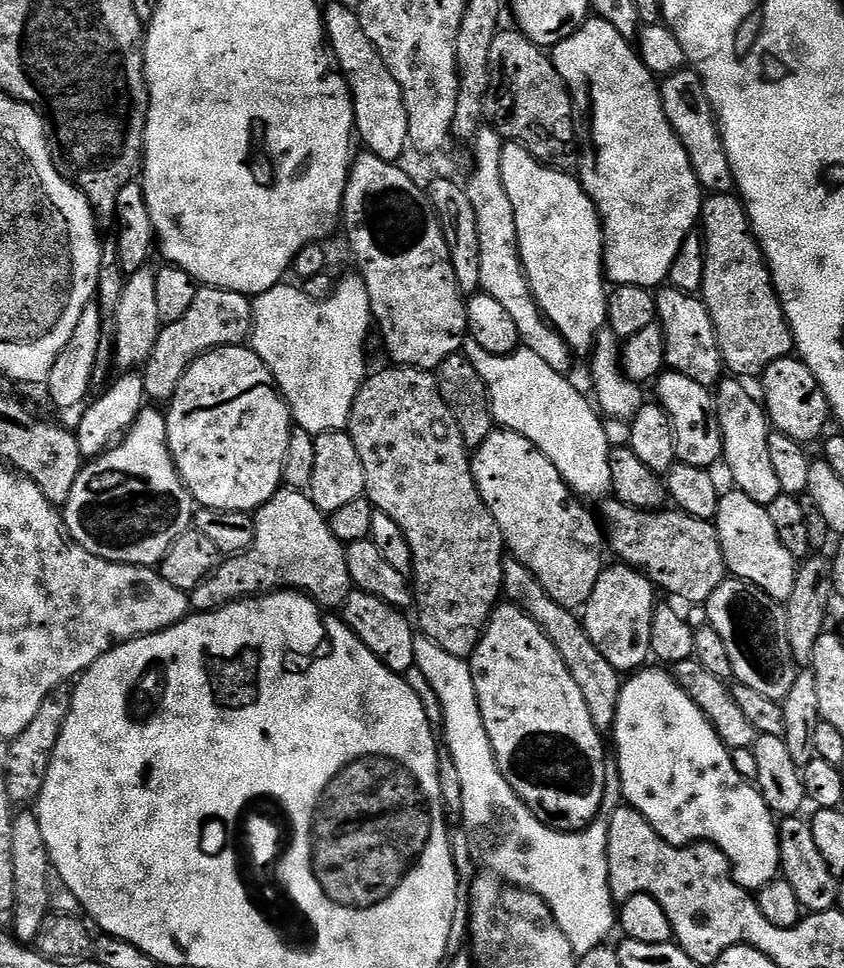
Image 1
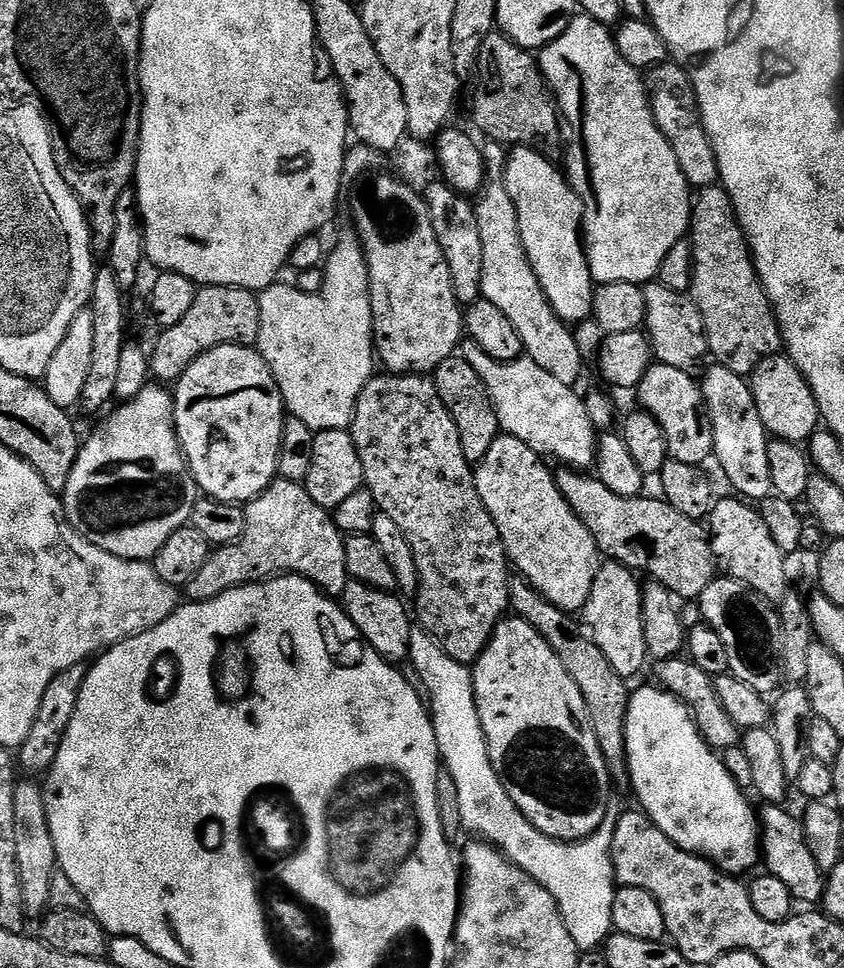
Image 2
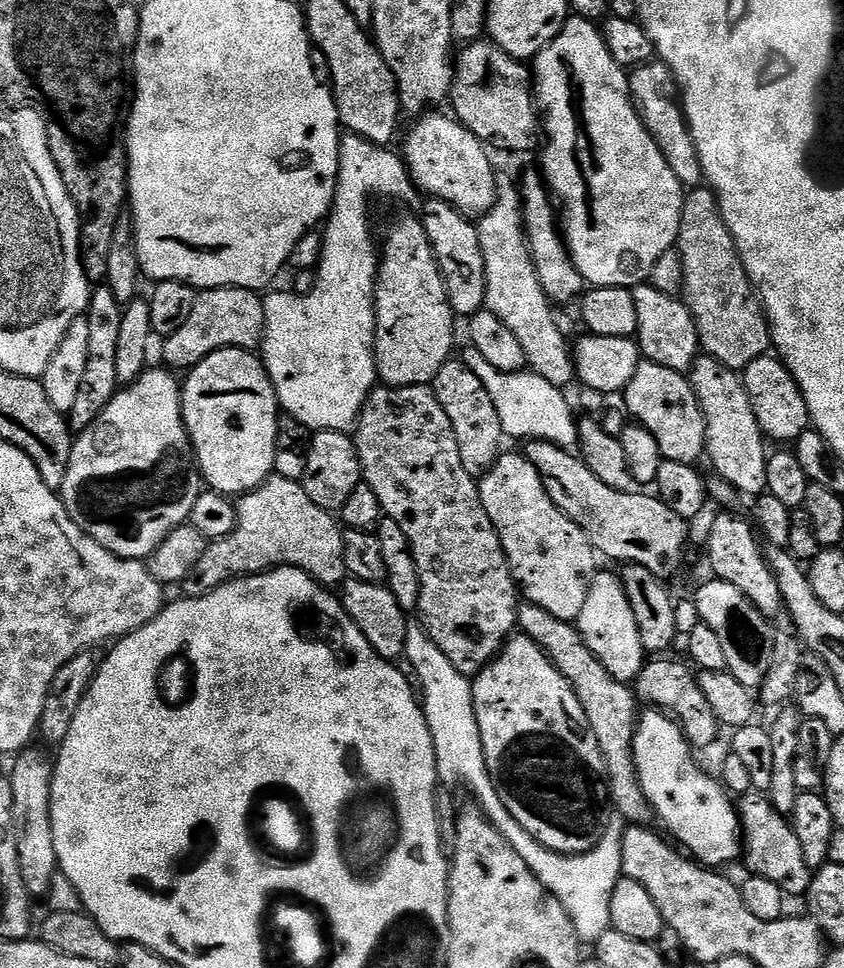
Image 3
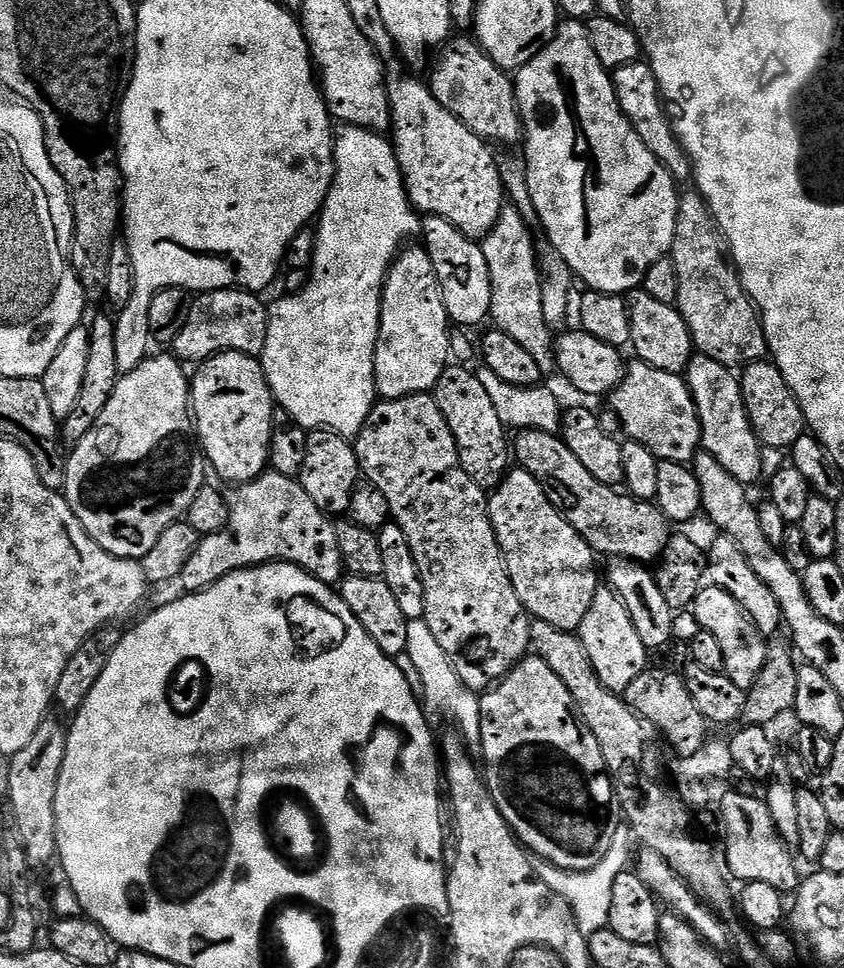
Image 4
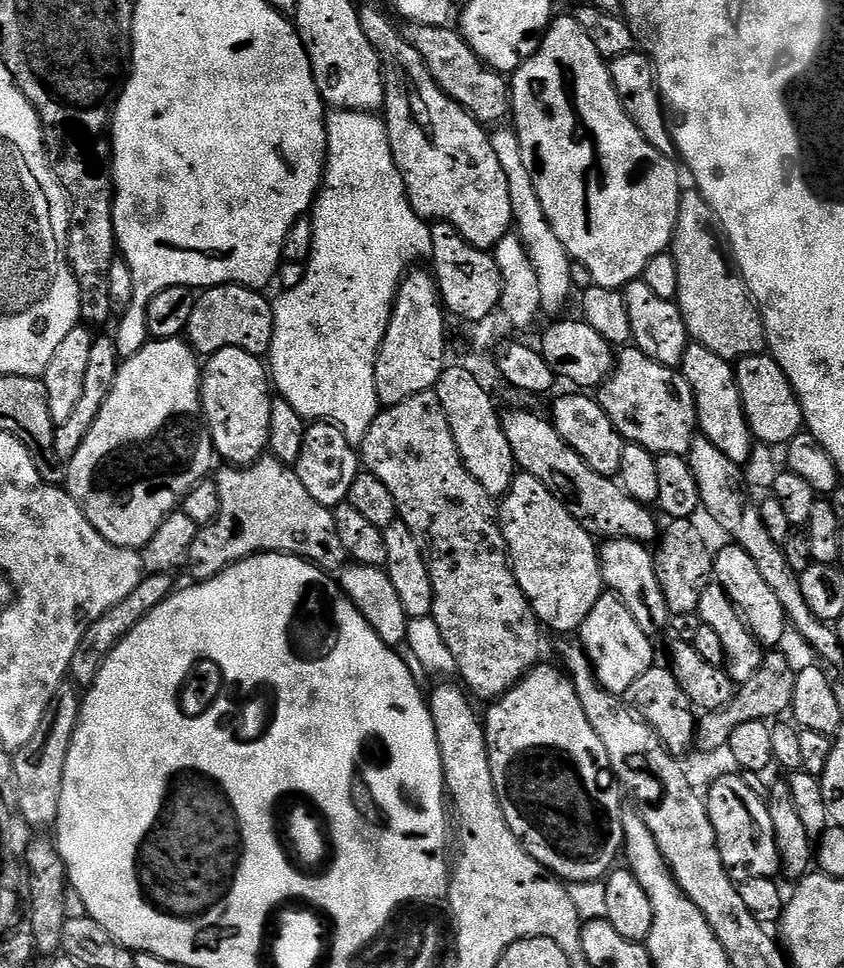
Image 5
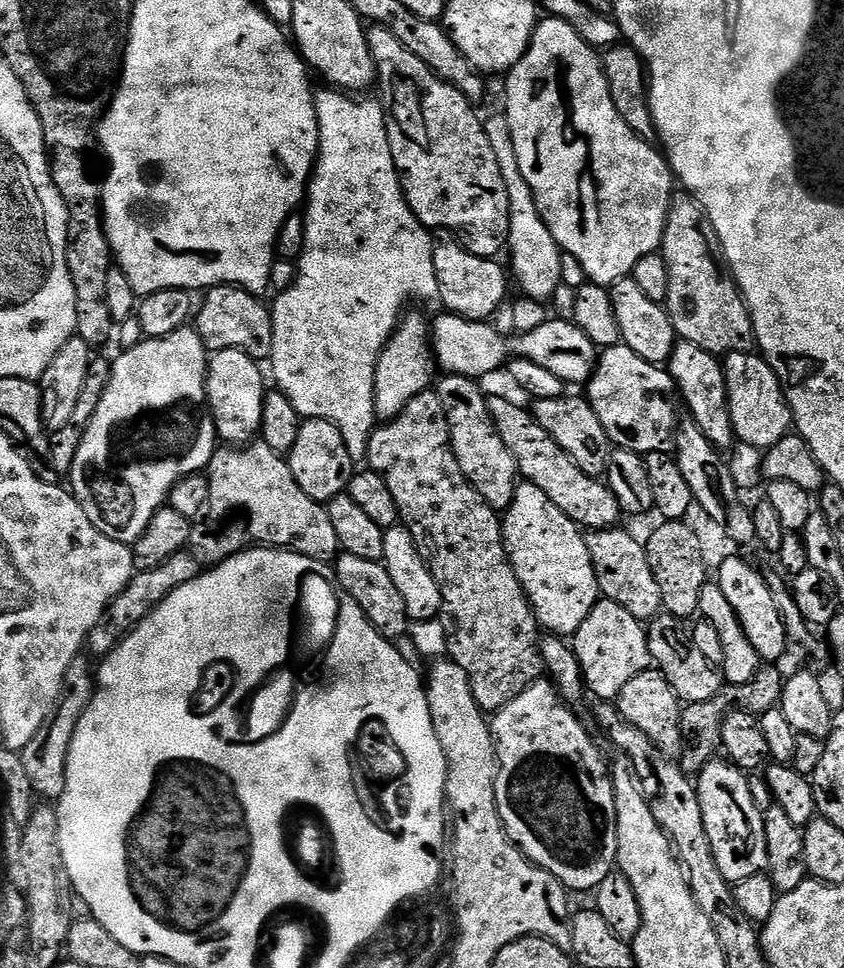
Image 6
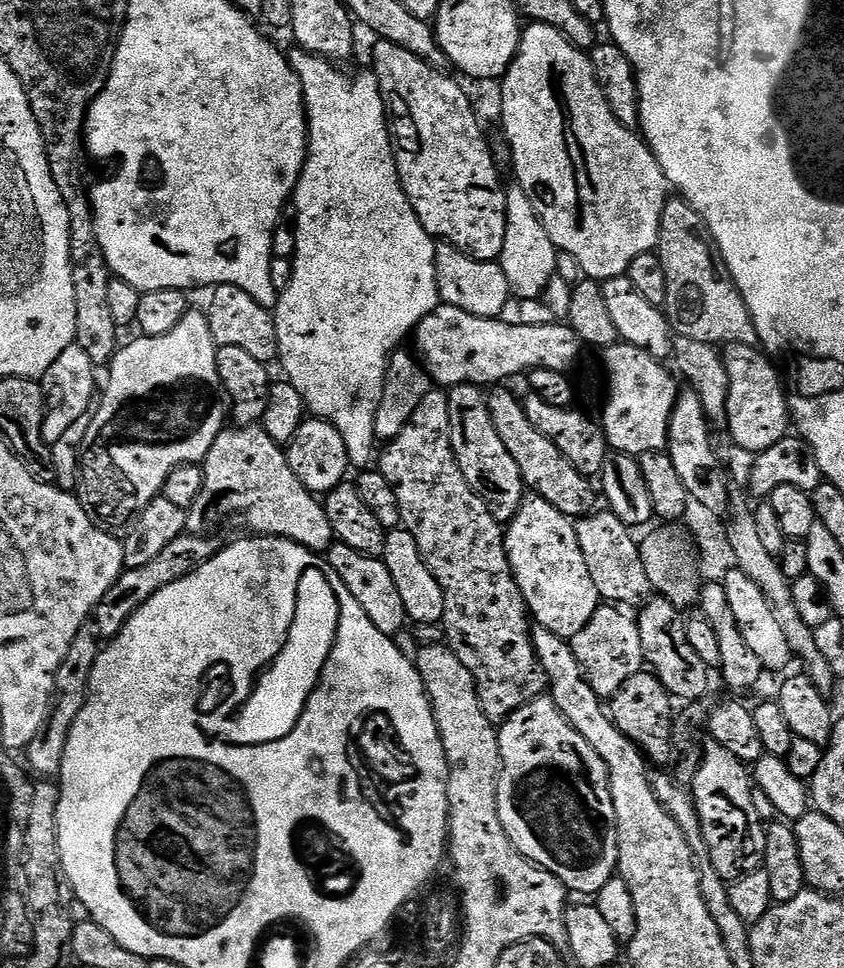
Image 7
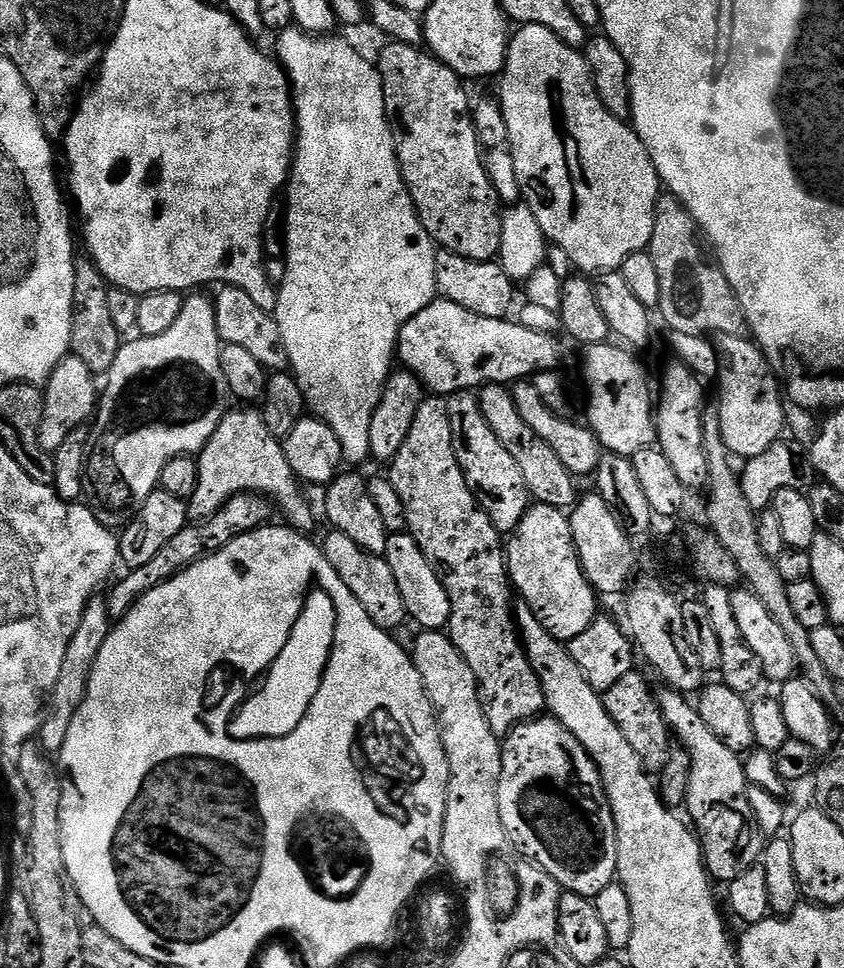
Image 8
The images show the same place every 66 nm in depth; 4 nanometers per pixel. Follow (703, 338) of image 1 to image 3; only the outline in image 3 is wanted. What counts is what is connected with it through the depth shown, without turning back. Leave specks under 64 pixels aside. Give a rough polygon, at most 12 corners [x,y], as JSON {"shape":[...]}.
{"shape":[[632,289],[647,363],[691,373],[701,355],[683,299]]}

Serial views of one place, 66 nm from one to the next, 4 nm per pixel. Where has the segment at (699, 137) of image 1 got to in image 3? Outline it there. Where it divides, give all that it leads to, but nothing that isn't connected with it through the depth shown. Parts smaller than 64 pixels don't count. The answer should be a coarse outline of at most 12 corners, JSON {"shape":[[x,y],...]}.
{"shape":[[656,58],[631,69],[640,119],[685,189],[705,183],[680,88]]}

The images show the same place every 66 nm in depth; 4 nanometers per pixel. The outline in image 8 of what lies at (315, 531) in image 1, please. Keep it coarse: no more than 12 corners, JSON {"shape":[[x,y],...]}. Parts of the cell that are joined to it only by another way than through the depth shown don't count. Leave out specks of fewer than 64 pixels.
{"shape":[[255,407],[218,422],[196,460],[191,519],[259,494],[312,524],[283,443]]}

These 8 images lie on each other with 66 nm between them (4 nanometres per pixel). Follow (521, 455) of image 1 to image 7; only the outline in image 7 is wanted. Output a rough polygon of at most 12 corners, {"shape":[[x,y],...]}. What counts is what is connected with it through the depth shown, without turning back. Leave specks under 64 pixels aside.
{"shape":[[532,494],[504,545],[531,619],[572,641],[602,604],[575,523]]}

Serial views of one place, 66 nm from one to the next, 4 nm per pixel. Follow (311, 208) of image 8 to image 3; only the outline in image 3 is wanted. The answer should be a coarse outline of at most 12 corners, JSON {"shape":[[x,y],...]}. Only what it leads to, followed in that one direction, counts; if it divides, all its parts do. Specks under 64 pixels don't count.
{"shape":[[340,141],[316,286],[263,297],[280,407],[351,433],[377,387],[372,196],[407,163]]}

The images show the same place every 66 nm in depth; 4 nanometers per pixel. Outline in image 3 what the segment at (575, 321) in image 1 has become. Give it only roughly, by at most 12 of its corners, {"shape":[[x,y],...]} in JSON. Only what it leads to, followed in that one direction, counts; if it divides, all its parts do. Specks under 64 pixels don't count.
{"shape":[[539,171],[519,185],[524,231],[544,293],[557,305],[586,285],[568,254]]}

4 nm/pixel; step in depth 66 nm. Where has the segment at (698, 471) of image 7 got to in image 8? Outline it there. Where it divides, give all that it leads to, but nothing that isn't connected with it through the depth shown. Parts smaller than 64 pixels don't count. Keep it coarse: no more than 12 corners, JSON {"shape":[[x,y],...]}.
{"shape":[[672,362],[654,408],[656,444],[689,490],[708,482],[704,388]]}

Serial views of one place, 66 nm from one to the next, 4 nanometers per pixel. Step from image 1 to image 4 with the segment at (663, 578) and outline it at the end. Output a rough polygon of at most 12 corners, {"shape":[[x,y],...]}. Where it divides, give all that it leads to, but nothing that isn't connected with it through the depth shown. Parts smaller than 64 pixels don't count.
{"shape":[[525,428],[514,460],[608,558],[656,562],[670,521],[598,482],[556,432]]}

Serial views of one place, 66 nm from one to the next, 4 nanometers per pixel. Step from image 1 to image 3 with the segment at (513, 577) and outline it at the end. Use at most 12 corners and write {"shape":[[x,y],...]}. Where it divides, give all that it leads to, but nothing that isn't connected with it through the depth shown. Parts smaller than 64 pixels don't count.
{"shape":[[521,603],[518,628],[574,690],[629,825],[654,813],[636,772],[638,701],[575,623]]}

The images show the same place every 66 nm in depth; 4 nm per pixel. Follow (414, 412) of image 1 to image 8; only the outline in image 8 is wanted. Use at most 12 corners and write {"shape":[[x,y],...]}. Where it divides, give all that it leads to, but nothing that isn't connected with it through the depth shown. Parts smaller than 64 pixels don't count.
{"shape":[[445,397],[391,460],[408,532],[490,730],[545,711],[502,534],[462,474]]}

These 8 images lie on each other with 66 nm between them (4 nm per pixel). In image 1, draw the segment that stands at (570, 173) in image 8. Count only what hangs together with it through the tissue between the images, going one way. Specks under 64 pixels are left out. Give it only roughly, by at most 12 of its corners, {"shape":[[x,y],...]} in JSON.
{"shape":[[551,49],[604,271],[659,289],[706,196],[639,53]]}

